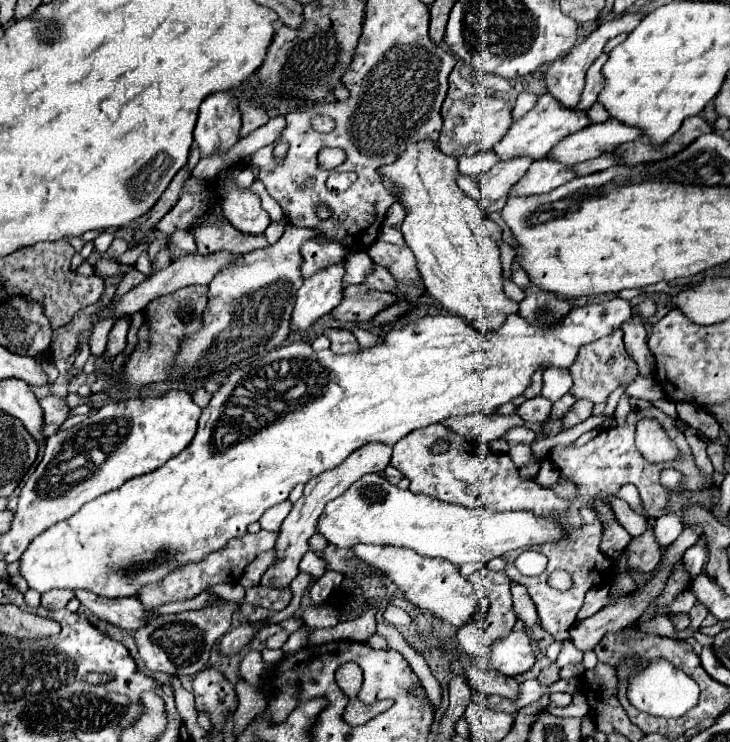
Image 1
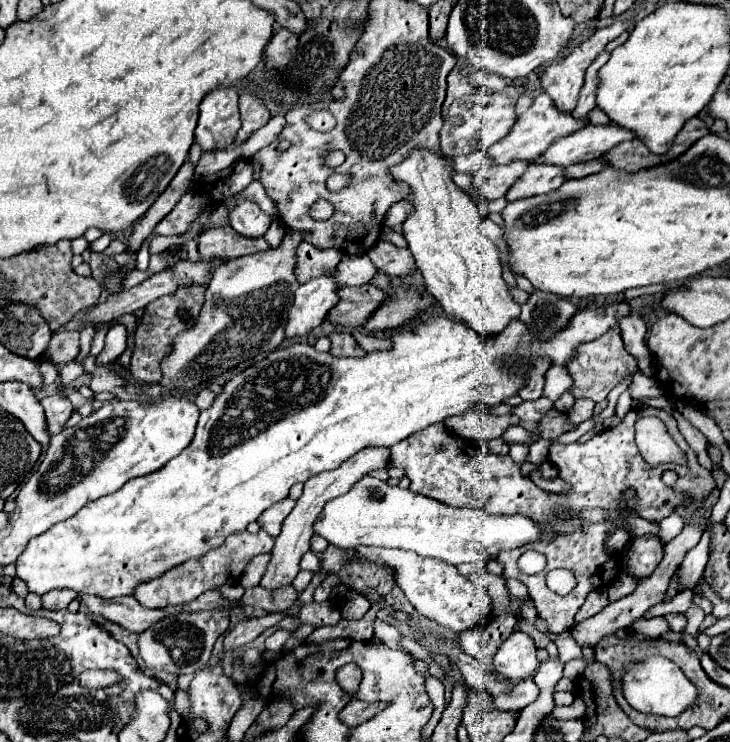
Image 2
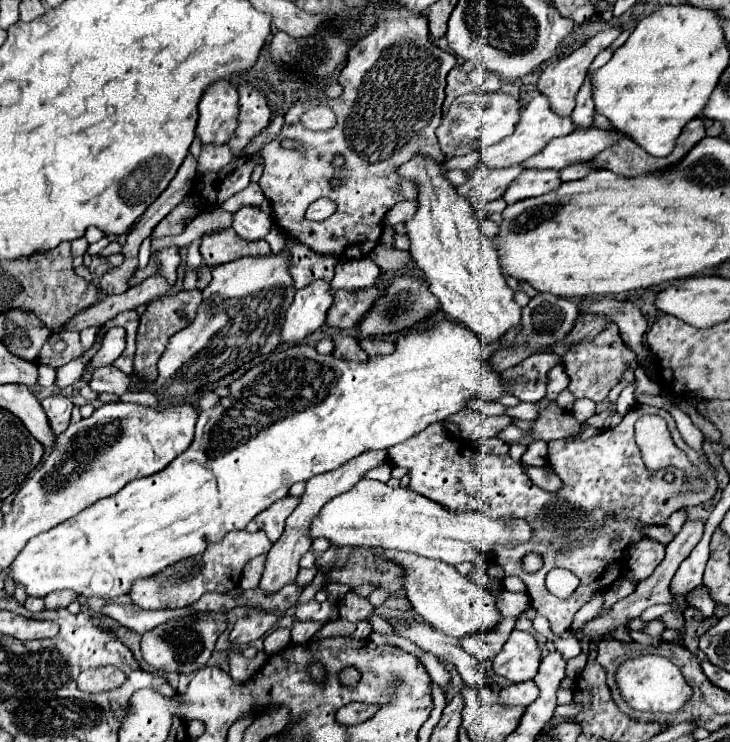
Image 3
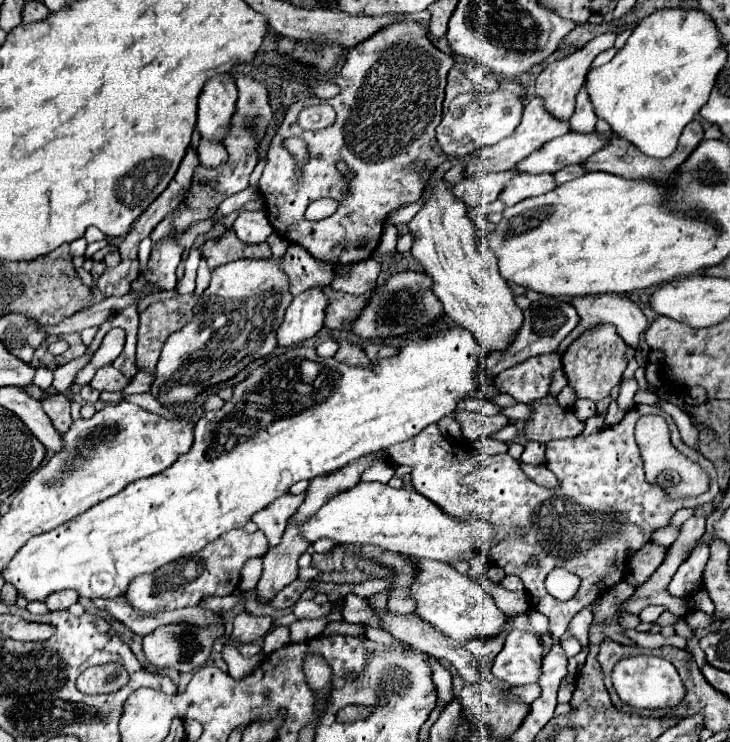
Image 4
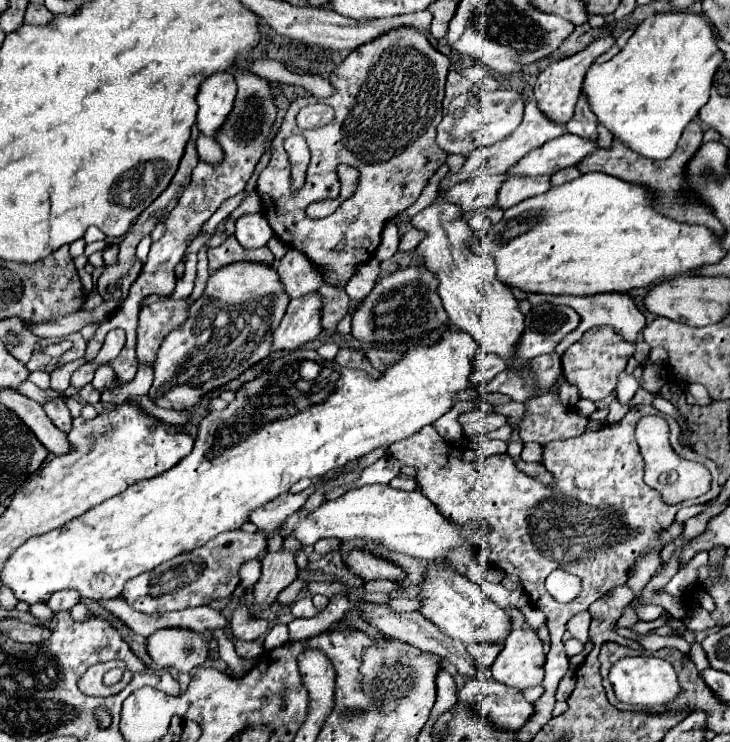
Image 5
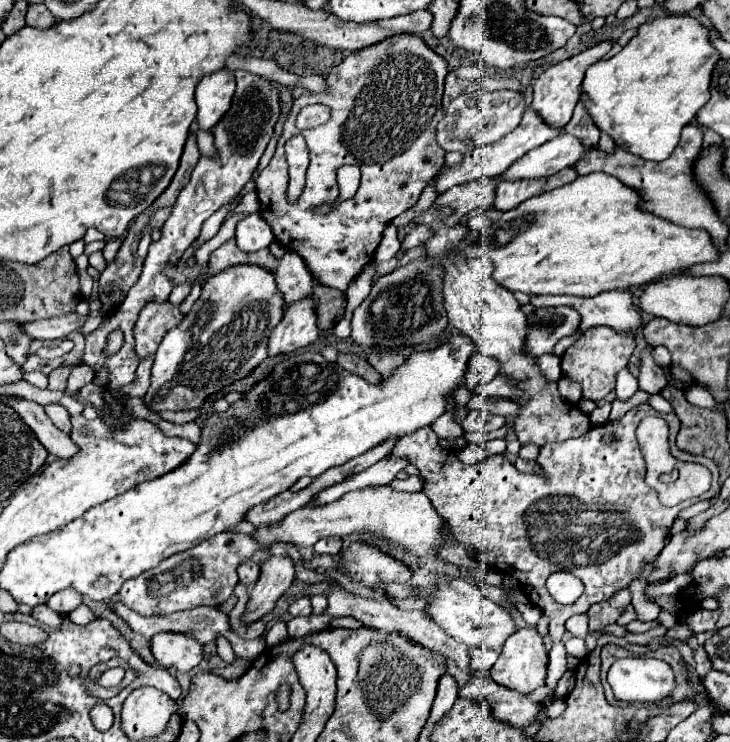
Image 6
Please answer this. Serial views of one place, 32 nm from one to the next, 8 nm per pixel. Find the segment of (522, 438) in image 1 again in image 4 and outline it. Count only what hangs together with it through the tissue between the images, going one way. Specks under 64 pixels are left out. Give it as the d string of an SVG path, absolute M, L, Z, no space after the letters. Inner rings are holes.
M508 424L508 426L504 426L500 432L496 432L494 436L498 438L498 440L502 440L502 442L506 442L506 444L510 444L510 442L514 442L516 438L518 438L518 428L514 426L514 424Z

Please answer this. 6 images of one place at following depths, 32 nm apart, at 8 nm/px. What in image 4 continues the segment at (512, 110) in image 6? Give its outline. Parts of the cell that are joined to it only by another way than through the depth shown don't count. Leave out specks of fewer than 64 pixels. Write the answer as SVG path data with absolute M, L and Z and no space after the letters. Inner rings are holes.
M496 90L496 92L468 92L452 100L446 116L436 128L436 140L448 158L466 156L476 152L478 148L492 146L502 138L510 136L520 124L524 110L524 100L512 92Z

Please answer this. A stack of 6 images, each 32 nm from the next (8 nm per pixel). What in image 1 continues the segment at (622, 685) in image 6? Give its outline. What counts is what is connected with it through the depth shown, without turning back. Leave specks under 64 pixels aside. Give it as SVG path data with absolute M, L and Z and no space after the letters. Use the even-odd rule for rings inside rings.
M652 660L640 668L636 670L636 676L630 678L628 684L628 698L638 710L662 718L680 718L696 706L696 700L700 696L698 684L688 674L674 668L668 660Z

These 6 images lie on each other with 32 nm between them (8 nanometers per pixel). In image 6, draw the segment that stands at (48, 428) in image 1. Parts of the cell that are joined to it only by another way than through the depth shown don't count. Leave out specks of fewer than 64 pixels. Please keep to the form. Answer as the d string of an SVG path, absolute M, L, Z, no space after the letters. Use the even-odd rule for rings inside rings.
M48 404L44 410L46 410L48 418L54 422L56 428L60 428L62 432L70 432L70 428L72 428L70 414L68 414L68 410L62 404Z

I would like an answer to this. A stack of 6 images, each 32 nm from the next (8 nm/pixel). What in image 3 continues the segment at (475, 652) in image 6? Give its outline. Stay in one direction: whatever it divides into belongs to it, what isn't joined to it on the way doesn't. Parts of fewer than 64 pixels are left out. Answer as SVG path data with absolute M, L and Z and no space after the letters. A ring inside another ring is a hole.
M502 618L492 632L474 632L472 636L466 636L462 640L462 648L470 656L478 658L482 664L488 666L490 662L486 660L492 660L500 652L502 644L508 640L510 632L514 630L514 622L516 622L514 618Z

